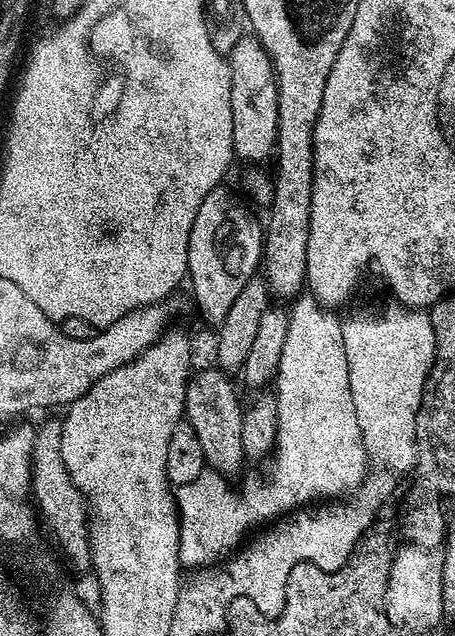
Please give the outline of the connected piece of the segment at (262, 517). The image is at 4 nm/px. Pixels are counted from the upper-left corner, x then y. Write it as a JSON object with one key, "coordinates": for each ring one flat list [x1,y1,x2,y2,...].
{"coordinates":[[312,294,296,297,288,314,287,342,275,377,277,447,272,457,273,477,269,484,264,484,259,477,253,476,241,493,232,492,230,481,212,470,201,472,195,482,176,485,177,515,181,517,181,562,186,569,200,570,216,565,242,543,241,536,248,537,258,526,304,509,312,505,309,504,312,500,329,502,334,499,332,496,356,493,365,482,367,457,359,421,355,419,355,402,351,402,351,378,347,374,347,350,343,350,342,321,337,320,336,311,321,305]]}

